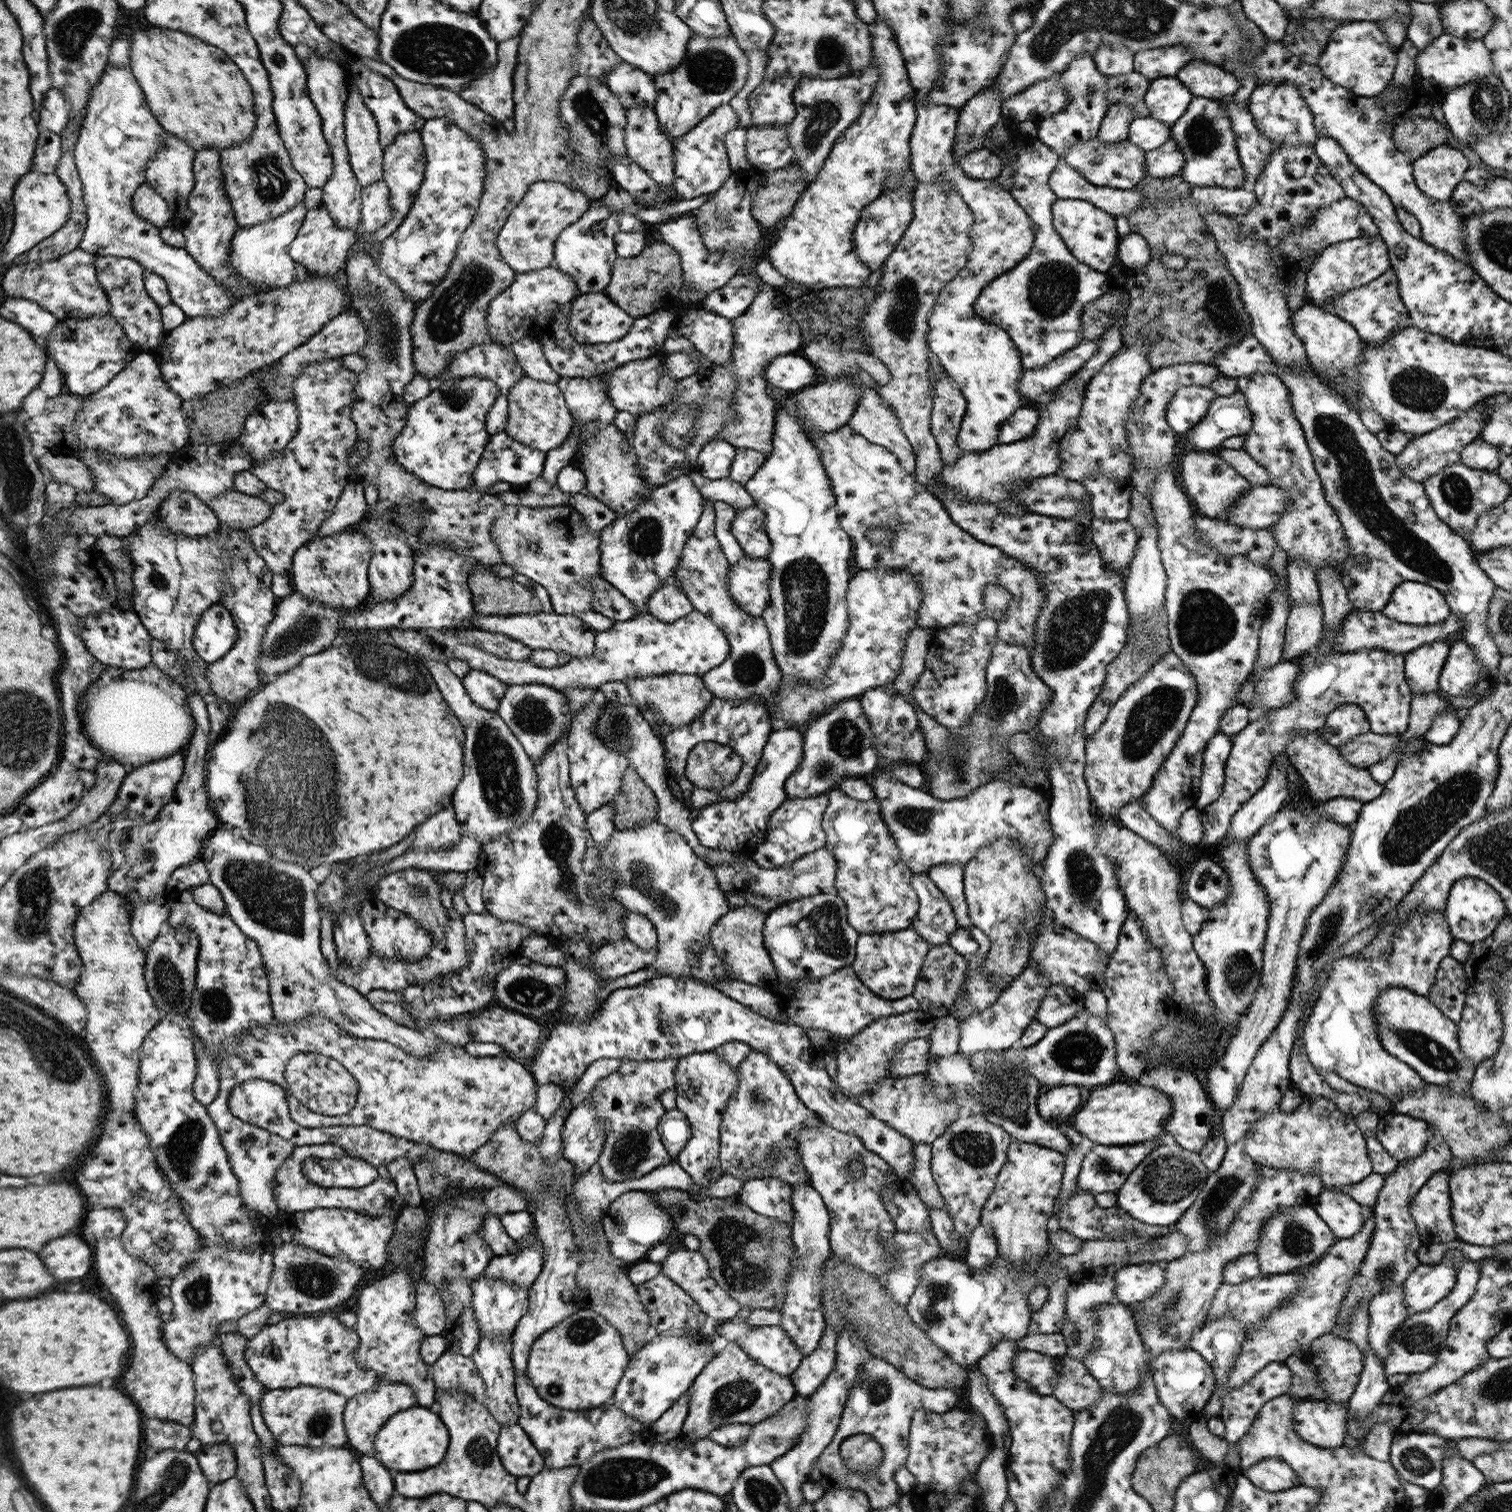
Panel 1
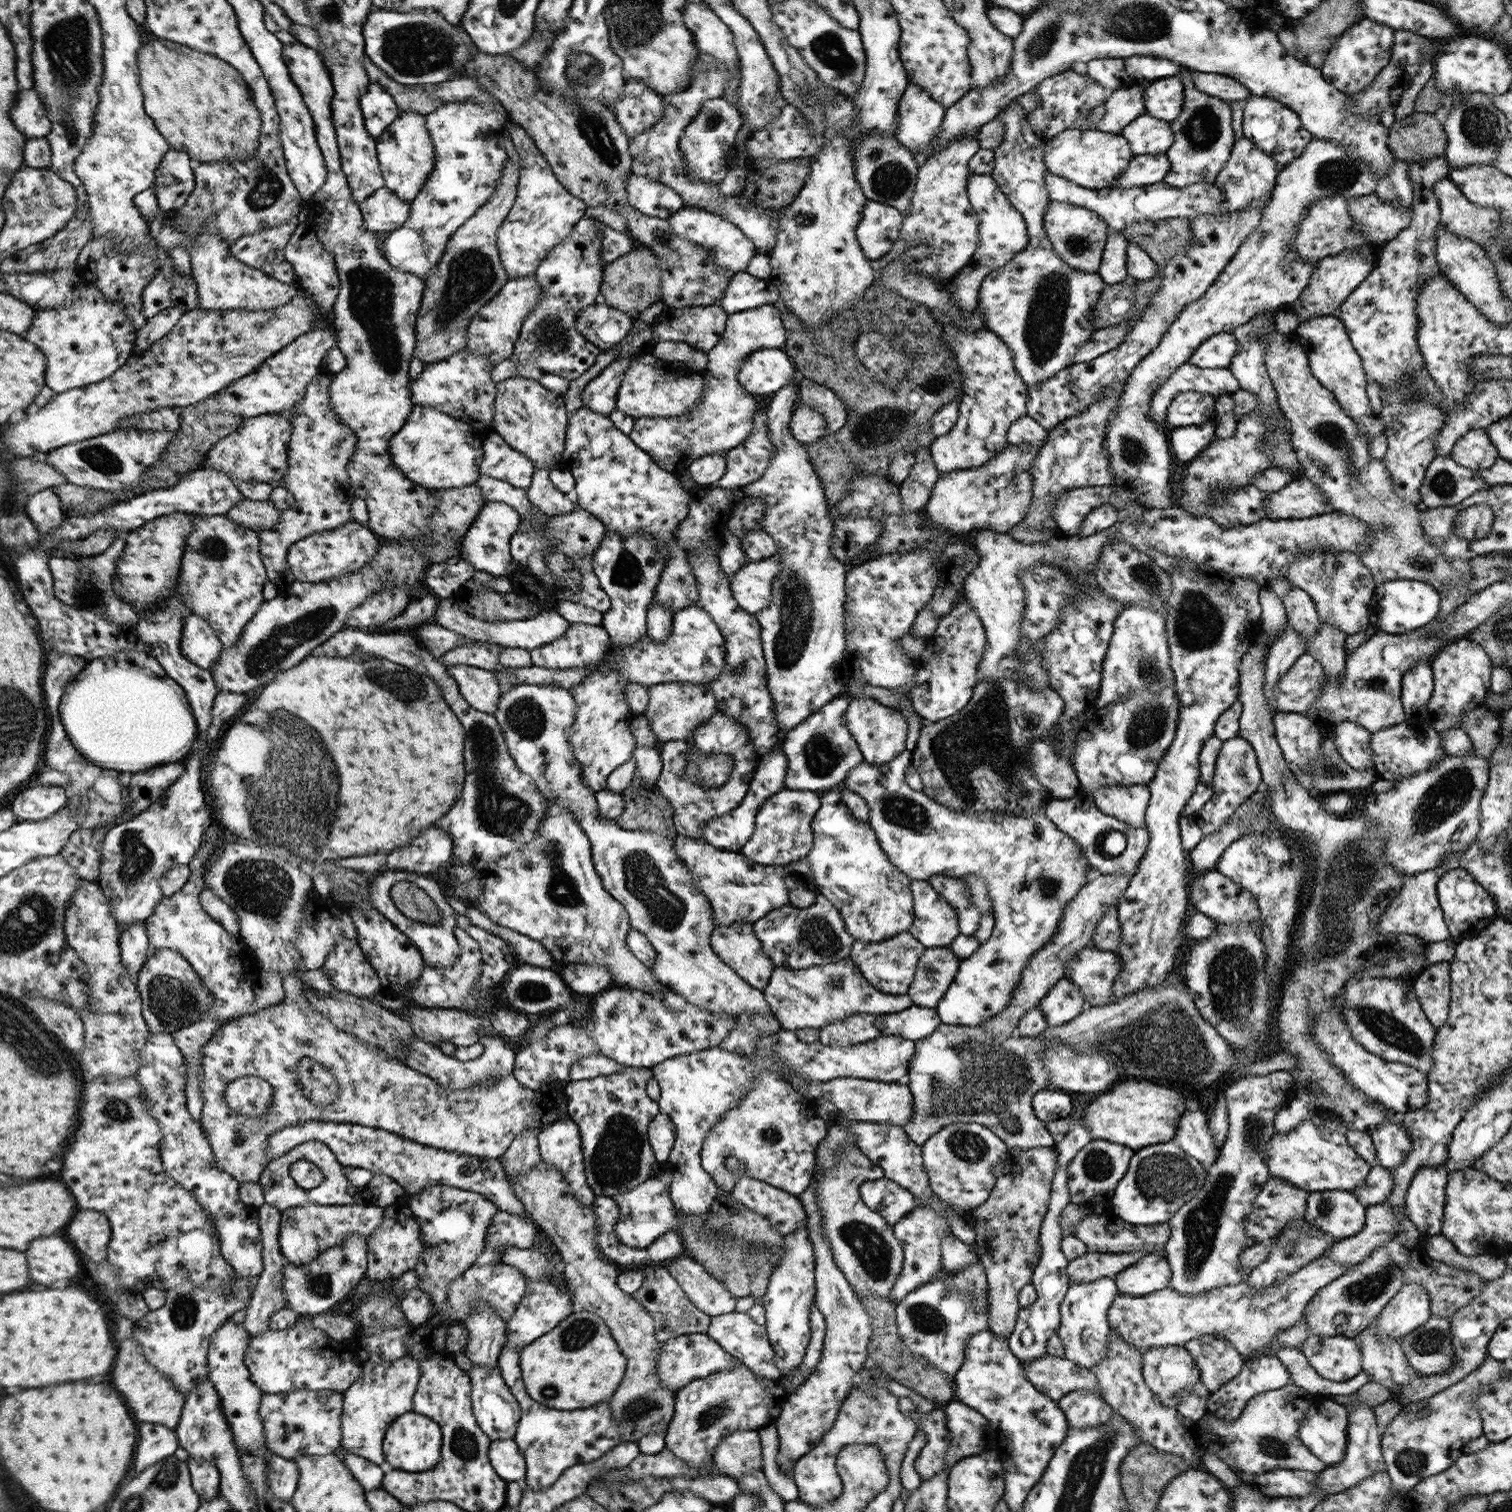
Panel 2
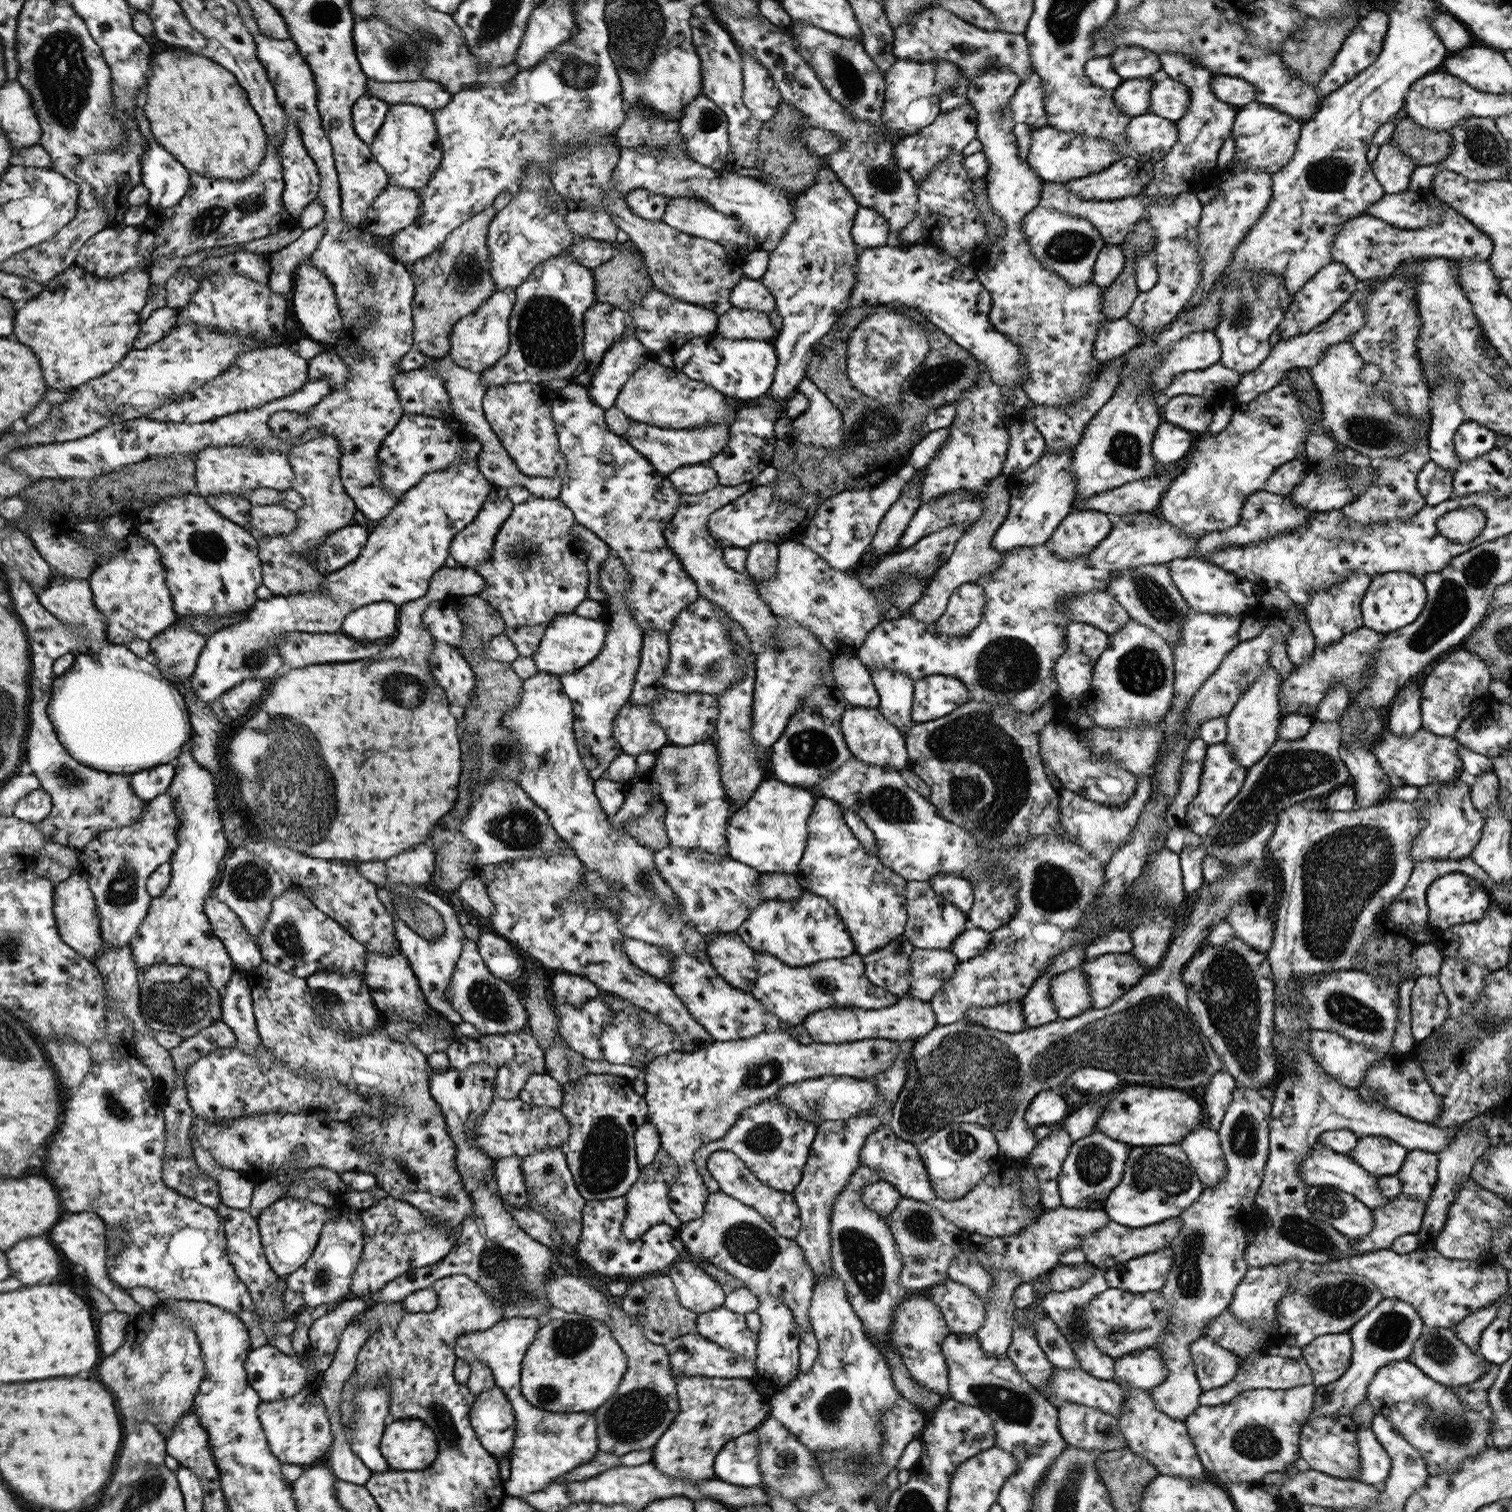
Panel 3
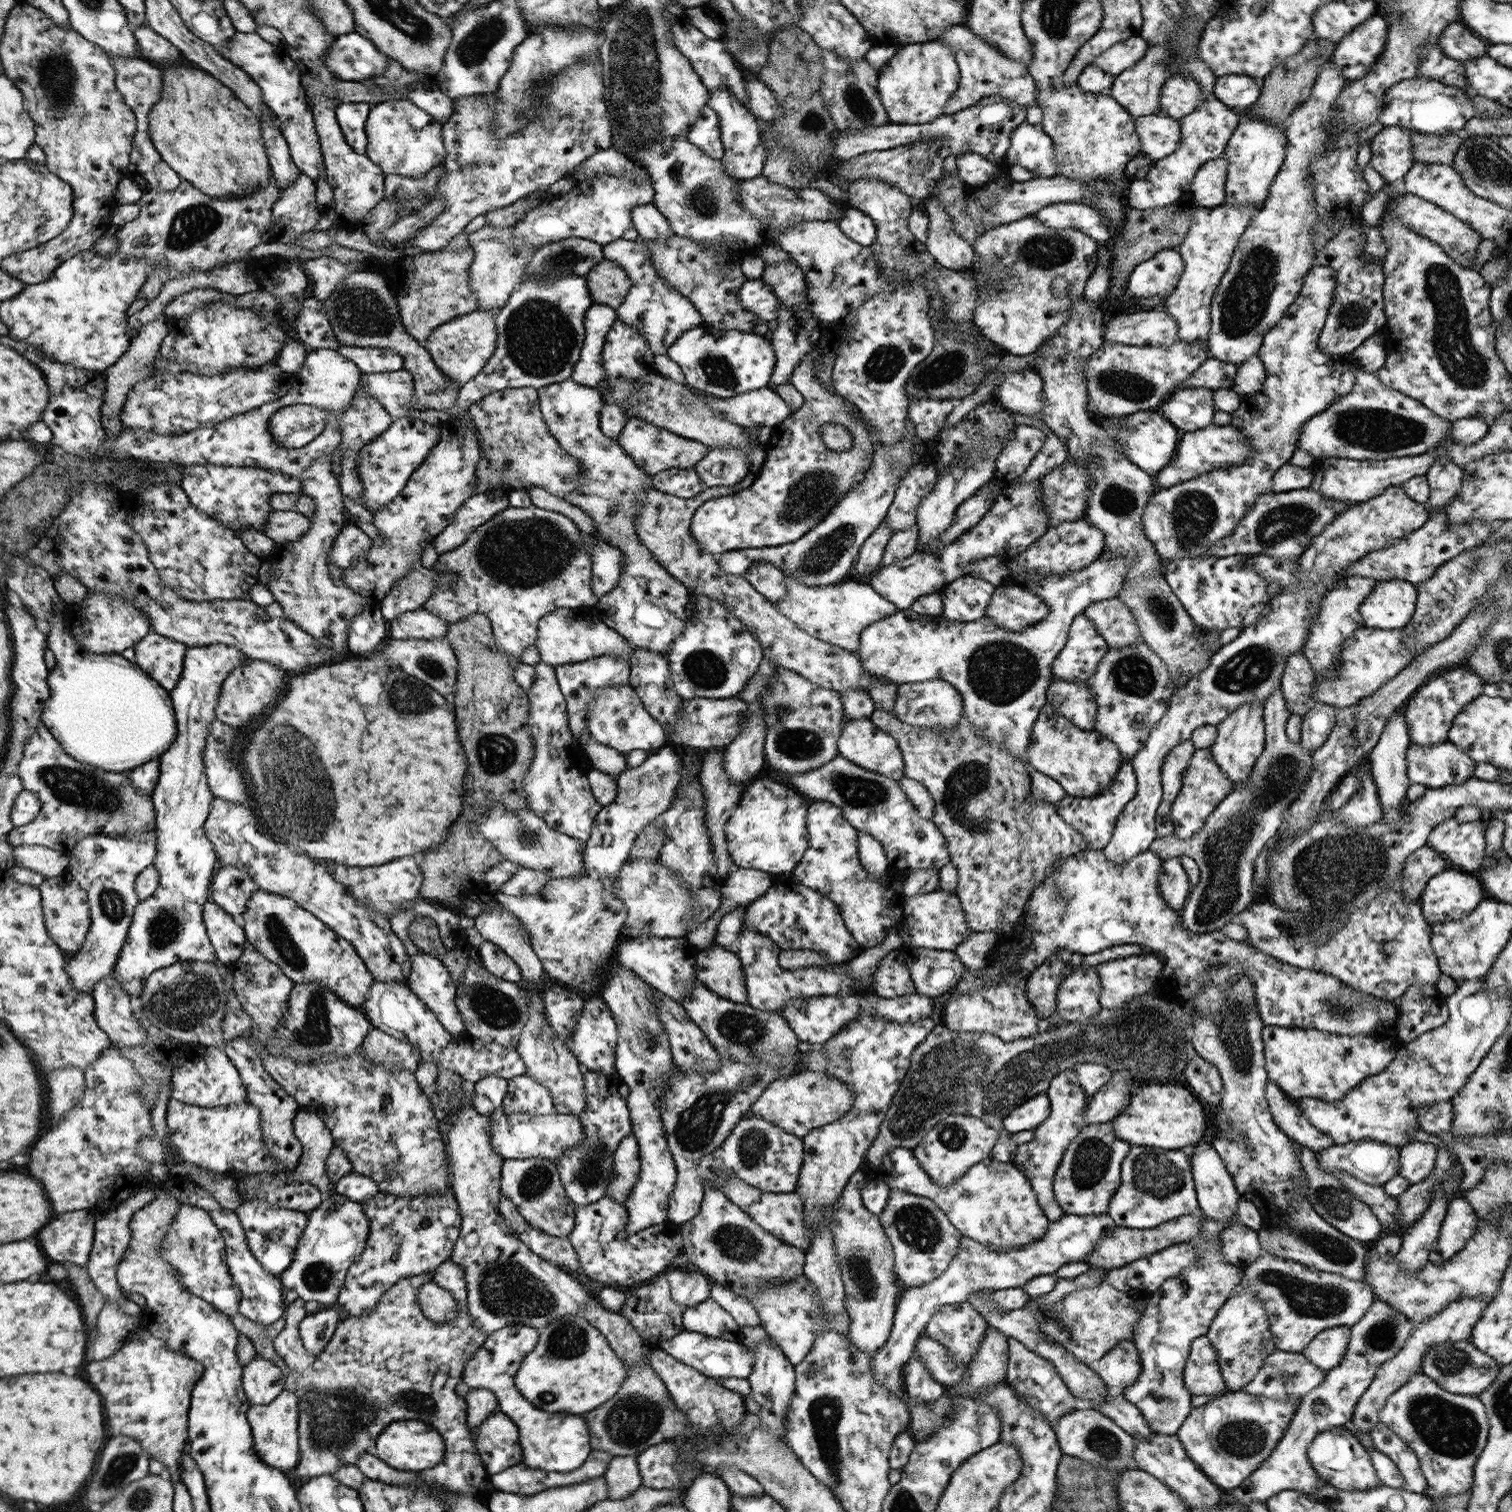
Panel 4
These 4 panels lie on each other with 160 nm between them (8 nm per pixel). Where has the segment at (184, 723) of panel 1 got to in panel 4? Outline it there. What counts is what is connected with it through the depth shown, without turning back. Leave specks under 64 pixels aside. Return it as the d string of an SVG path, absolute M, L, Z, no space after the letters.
M62 601L60 611L52 617L47 635L48 649L56 656L56 664L47 676L46 683L50 690L42 709L41 722L46 728L52 728L51 733L71 757L111 773L127 773L147 762L158 760L177 739L178 723L169 692L135 662L125 659L121 654L102 655L80 650L73 639L74 633L69 630L71 622L66 608L68 603Z

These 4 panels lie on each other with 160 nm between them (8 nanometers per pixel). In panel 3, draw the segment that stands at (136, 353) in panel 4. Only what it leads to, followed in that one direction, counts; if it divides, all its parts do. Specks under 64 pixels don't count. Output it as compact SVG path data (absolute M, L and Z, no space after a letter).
M164 306L155 310L145 321L142 321L142 330L135 340L135 349L144 350L162 340L178 324L178 308Z

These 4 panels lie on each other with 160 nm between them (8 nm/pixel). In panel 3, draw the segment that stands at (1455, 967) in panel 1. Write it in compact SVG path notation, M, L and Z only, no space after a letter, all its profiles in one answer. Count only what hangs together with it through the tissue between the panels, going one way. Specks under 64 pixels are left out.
M1419 976L1411 991L1411 1030L1416 1043L1429 1037L1449 1015L1449 1002L1437 976Z

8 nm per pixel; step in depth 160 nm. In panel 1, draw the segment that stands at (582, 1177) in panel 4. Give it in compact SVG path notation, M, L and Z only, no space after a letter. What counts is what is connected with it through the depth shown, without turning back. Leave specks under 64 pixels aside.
M668 1058L654 1061L624 1060L620 1069L608 1079L598 1080L592 1090L592 1103L596 1116L606 1127L606 1140L597 1167L608 1182L626 1182L648 1174L659 1166L676 1162L662 1144L658 1133L661 1116L667 1111L660 1101L664 1090L676 1088L674 1072L680 1059Z

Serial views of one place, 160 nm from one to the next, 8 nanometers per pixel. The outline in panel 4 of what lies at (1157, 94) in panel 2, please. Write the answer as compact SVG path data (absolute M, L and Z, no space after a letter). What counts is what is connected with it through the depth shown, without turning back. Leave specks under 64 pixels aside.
M1178 74L1169 78L1162 87L1160 115L1181 120L1205 104L1205 92L1192 75Z

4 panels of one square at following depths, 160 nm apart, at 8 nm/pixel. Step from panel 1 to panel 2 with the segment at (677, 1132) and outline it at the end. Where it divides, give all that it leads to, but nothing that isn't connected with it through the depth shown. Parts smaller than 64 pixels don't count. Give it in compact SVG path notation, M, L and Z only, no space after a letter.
M659 1113L648 1126L648 1143L652 1147L654 1158L658 1163L667 1163L669 1154L676 1142L676 1125L670 1117Z

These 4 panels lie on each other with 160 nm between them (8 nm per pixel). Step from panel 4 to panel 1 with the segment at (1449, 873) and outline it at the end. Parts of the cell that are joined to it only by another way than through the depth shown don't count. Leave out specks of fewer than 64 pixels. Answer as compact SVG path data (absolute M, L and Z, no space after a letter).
M1471 876L1460 877L1450 887L1445 908L1445 919L1455 940L1475 943L1490 936L1506 916L1507 907L1502 897L1489 884Z

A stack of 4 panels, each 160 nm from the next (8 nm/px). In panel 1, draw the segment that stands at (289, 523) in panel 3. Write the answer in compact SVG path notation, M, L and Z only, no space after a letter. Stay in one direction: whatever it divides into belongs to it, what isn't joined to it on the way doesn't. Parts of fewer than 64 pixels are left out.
M236 490L209 500L208 506L216 512L220 525L230 525L245 532L270 518L273 511L273 506L260 496L250 496Z

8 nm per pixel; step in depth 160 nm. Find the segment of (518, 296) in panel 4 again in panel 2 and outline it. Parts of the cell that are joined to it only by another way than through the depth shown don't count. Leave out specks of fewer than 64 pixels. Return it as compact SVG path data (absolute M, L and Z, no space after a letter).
M597 218L580 219L571 236L554 248L534 272L542 292L533 311L523 320L513 353L509 356L517 368L518 377L539 381L544 374L554 372L570 382L582 376L602 352L602 348L580 334L577 319L579 312L598 302L602 294L602 236L606 228L605 223Z

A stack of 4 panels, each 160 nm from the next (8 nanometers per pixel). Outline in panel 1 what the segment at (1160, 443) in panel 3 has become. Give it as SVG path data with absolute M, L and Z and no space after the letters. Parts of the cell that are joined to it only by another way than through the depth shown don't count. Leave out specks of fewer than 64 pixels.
M1244 393L1218 395L1204 419L1184 433L1190 450L1217 451L1230 437L1245 435L1253 425L1252 413Z

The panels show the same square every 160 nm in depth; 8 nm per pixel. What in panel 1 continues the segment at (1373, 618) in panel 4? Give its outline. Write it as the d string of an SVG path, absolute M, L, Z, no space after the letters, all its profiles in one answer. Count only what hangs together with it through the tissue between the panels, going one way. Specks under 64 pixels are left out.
M1408 580L1394 588L1381 612L1401 624L1416 626L1440 624L1452 614L1440 591L1428 584Z

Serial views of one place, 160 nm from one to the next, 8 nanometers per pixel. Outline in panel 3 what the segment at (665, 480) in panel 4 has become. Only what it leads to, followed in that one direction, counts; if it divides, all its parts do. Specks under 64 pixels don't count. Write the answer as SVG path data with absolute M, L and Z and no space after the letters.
M708 463L687 465L667 477L681 494L702 494L719 485L719 477Z

